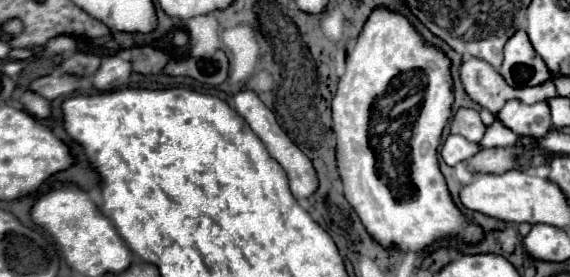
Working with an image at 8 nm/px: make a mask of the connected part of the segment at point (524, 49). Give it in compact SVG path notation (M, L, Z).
M518 30L506 42L504 62L498 72L512 88L540 86L552 78L546 62L536 54L536 50L524 30Z

